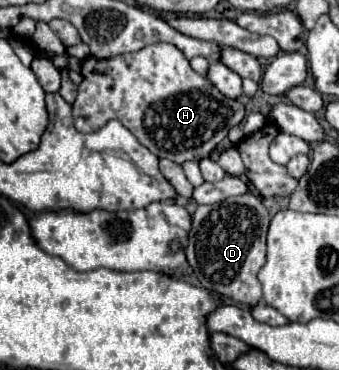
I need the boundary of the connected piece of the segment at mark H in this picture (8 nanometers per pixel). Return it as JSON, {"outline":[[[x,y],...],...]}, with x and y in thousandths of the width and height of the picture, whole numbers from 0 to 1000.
{"outline":[[[499,116],[440,122],[398,143],[363,143],[322,159],[257,154],[239,170],[245,219],[227,241],[227,268],[215,278],[221,343],[239,359],[268,359],[298,349],[316,327],[351,322],[445,414],[469,430],[504,430],[528,446],[546,435],[593,435],[622,403],[634,403],[676,359],[681,343],[705,338],[723,322],[723,289],[699,268],[664,262],[611,208],[575,197],[558,176],[558,159]]]}

